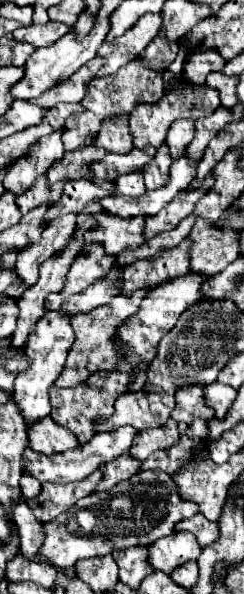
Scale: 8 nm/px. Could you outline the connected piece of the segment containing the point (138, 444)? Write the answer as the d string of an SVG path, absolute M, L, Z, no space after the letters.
M169 418L165 426L140 432L139 438L135 440L131 448L131 456L145 460L151 453L161 448L171 448L173 444L177 444L177 438L179 438L177 422Z

